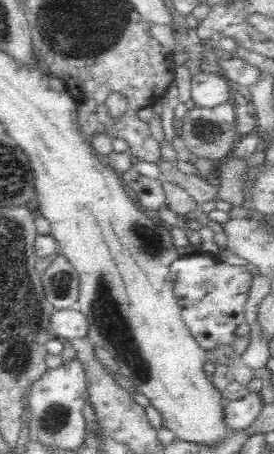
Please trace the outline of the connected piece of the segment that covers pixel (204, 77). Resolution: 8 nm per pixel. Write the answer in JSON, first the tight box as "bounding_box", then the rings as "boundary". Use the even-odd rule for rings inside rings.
{"bounding_box":[190,71,232,108],"boundary":[[[200,71],[191,79],[190,98],[199,107],[212,108],[229,101],[232,87],[219,73]]]}

